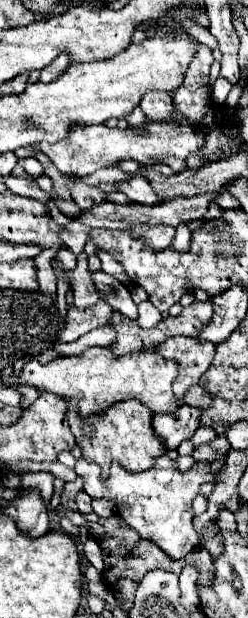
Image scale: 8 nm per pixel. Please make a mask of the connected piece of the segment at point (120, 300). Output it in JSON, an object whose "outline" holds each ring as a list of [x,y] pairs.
{"outline":[[[98,271],[98,273],[92,275],[92,279],[94,279],[94,285],[96,285],[100,297],[102,297],[112,309],[120,311],[120,313],[126,315],[128,319],[138,319],[138,307],[136,307],[136,303],[132,301],[128,289],[126,289],[116,277]]]}

